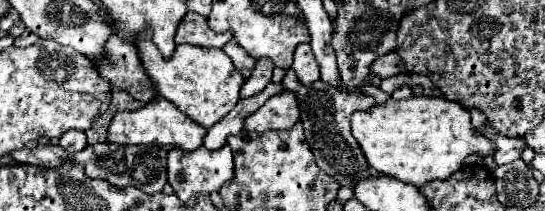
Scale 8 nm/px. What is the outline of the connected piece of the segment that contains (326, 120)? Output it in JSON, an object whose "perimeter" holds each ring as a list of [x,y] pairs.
{"perimeter":[[[292,68],[286,70],[282,84],[286,90],[296,92],[296,96],[298,96],[298,104],[302,110],[304,134],[306,134],[310,150],[314,152],[318,168],[324,170],[326,174],[332,174],[340,186],[348,186],[348,188],[354,188],[358,182],[370,178],[372,176],[370,164],[366,162],[362,148],[358,146],[358,142],[354,140],[354,136],[350,132],[350,118],[358,110],[370,110],[374,106],[374,98],[348,94],[346,90],[336,90],[334,86],[328,86],[322,80],[318,80],[310,86],[304,86],[298,82]]]}

